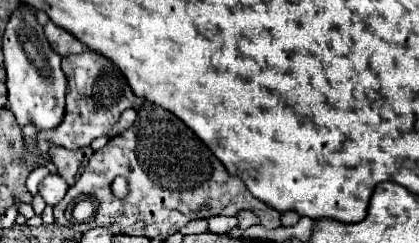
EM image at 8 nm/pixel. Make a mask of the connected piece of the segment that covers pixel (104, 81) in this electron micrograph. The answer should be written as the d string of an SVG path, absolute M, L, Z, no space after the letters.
M84 49L84 53L80 53L80 55L64 57L62 71L68 79L66 117L64 117L62 125L58 125L58 129L38 133L36 147L32 149L32 153L38 153L40 157L46 157L46 159L48 159L48 149L52 145L58 145L64 149L74 149L74 151L88 147L96 137L102 137L112 129L112 125L120 119L122 111L140 109L140 105L144 101L132 93L124 75L120 73L118 67L114 67L112 61L108 61L106 57L102 57L90 49Z

